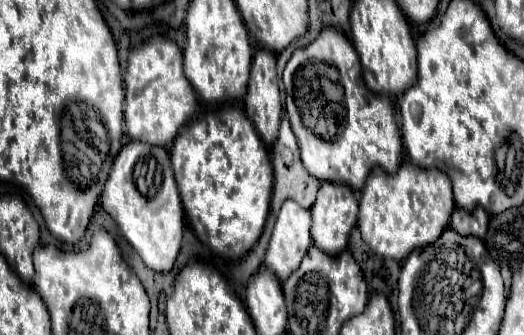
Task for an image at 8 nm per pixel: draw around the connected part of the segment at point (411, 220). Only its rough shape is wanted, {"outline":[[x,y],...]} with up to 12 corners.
{"outline":[[372,170],[358,228],[376,256],[404,260],[454,208],[442,170]]}

